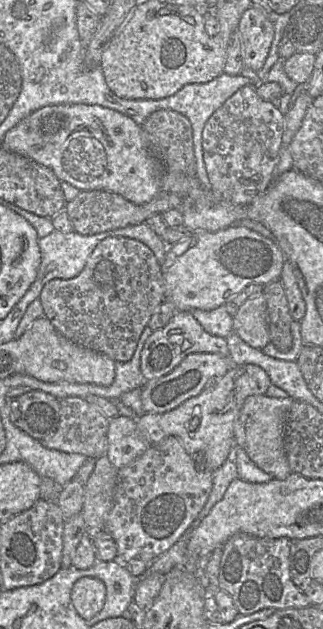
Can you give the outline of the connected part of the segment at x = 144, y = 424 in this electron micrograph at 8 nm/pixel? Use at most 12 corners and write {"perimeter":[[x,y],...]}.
{"perimeter":[[235,365],[165,413],[136,417],[151,444],[176,437],[207,469],[224,463],[245,399],[271,380]]}

